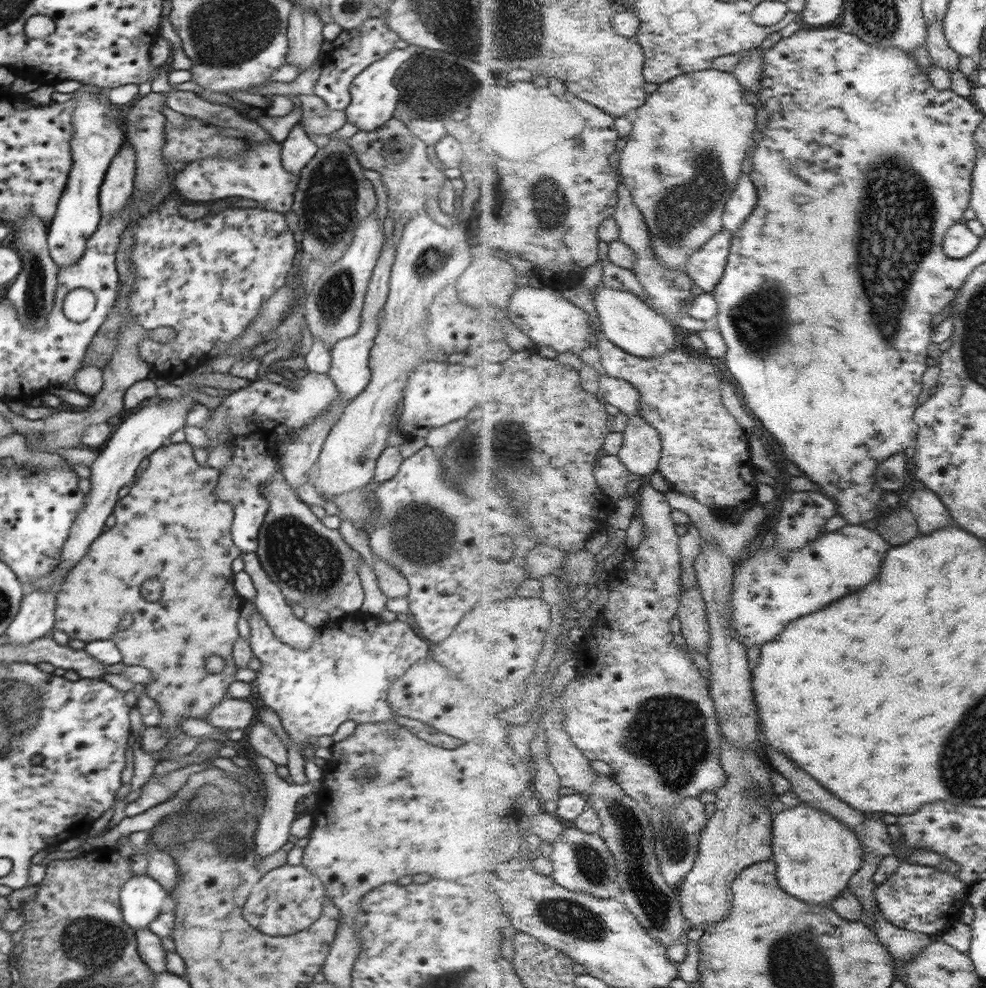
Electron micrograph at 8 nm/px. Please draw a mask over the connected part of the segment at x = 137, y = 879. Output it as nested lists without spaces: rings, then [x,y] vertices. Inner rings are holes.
[[[134,875],[120,888],[119,901],[125,923],[133,930],[148,930],[156,916],[162,913],[162,904],[168,892],[154,878],[148,875]]]

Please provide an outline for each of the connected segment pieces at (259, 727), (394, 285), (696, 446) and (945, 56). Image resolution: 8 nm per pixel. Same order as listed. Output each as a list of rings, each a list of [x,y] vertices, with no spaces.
[[[260,721],[246,733],[248,733],[249,742],[256,754],[272,760],[277,765],[286,766],[288,764],[289,750],[282,744],[282,740],[274,734],[274,730],[270,726],[266,726]]]
[[[428,212],[414,216],[404,228],[403,238],[397,247],[395,262],[389,276],[387,300],[380,314],[382,321],[370,349],[368,360],[371,371],[370,382],[364,391],[345,405],[340,418],[328,433],[315,464],[317,468],[315,486],[323,496],[346,495],[348,491],[352,492],[354,489],[360,489],[360,487],[373,482],[377,458],[388,446],[386,440],[388,440],[391,429],[399,424],[398,408],[403,405],[404,384],[413,371],[424,363],[423,356],[428,356],[428,342],[425,341],[422,328],[425,326],[426,318],[428,318],[429,306],[433,303],[438,290],[448,286],[452,282],[452,278],[456,280],[470,264],[468,242],[460,242],[460,244],[454,242],[454,236],[456,236],[456,240],[460,240],[460,236],[458,236],[460,232],[454,232],[450,228],[440,226]]]
[[[606,336],[599,341],[598,348],[603,367],[609,376],[632,381],[632,384],[640,389],[641,414],[650,424],[654,424],[663,436],[664,452],[659,472],[668,480],[671,489],[688,493],[712,507],[712,510],[720,512],[722,519],[725,519],[728,508],[732,506],[738,508],[741,502],[744,502],[747,508],[760,504],[751,434],[726,408],[722,398],[723,380],[716,366],[712,366],[712,361],[691,356],[688,352],[676,348],[660,358],[640,357],[628,352]]]
[[[942,21],[932,22],[928,26],[925,46],[934,66],[948,70],[950,75],[959,69],[959,53],[951,48]]]

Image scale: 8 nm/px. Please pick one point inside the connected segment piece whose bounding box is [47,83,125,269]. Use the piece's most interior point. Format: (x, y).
(96, 138)

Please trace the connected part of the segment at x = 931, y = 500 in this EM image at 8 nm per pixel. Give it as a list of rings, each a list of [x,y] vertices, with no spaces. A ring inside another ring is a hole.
[[[930,488],[916,490],[909,499],[908,507],[914,511],[923,534],[932,534],[954,522],[947,505]]]

